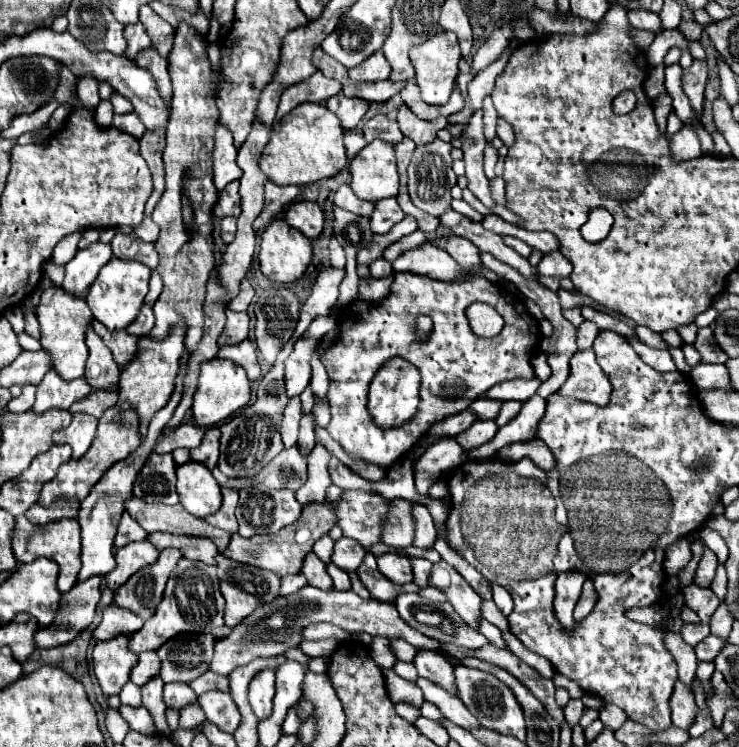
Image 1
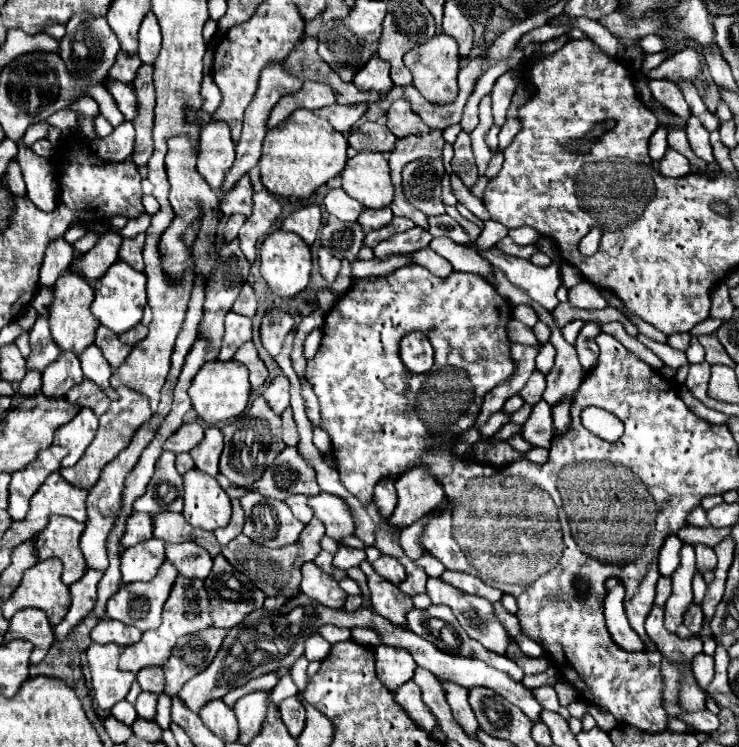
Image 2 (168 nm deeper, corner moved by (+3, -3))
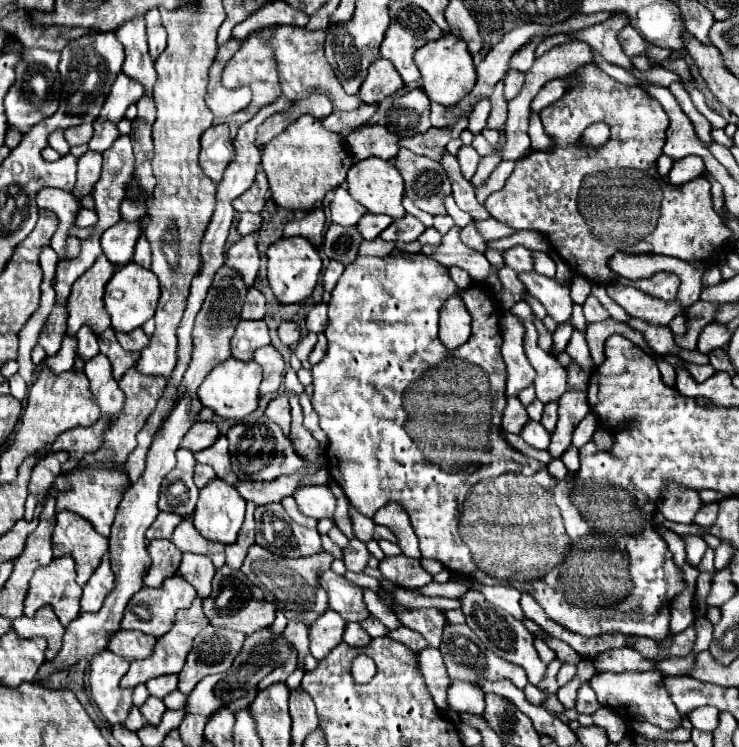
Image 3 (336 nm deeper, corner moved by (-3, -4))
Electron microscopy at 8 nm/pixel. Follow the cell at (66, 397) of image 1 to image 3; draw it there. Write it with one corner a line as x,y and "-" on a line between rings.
79,329
75,337
77,337
77,357
81,357
83,361
89,361
99,353
97,337
91,333
91,329

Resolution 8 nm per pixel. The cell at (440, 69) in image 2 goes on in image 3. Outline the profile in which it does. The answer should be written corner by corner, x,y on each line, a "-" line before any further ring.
443,35
415,51
415,63
423,77
423,91
439,105
457,105
475,85
475,65
467,51
467,43
455,35

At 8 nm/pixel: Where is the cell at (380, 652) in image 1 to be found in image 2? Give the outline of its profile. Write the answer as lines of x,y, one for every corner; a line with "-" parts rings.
377,646
377,678
389,688
389,690
397,690
399,686
403,686
405,682
409,682
413,678
417,664
413,660
413,656
409,656
409,652
405,652
403,648
389,648
389,646

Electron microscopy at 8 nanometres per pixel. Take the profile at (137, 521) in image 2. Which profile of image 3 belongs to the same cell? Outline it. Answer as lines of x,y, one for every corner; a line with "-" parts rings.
159,513
155,523
145,533
147,541
151,541
151,539
169,539
175,525
179,525
179,521
181,521
181,517
175,515
175,513

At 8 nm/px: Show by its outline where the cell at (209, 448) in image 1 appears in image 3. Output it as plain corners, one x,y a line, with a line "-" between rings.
219,435
217,441
211,447
195,453
195,459
197,459
197,463
211,465
215,469
217,477
223,479
225,483
233,485
237,481
235,473
231,471
231,463
229,463
229,441
227,441
225,435

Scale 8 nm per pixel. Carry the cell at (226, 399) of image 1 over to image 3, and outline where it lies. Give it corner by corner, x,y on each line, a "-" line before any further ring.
229,357
227,361
219,363
201,383
197,395
199,401
203,401
203,407
211,409
215,415
223,419
245,419
249,413
257,409
259,401
259,383
261,383
261,369
255,361
239,361
235,357

